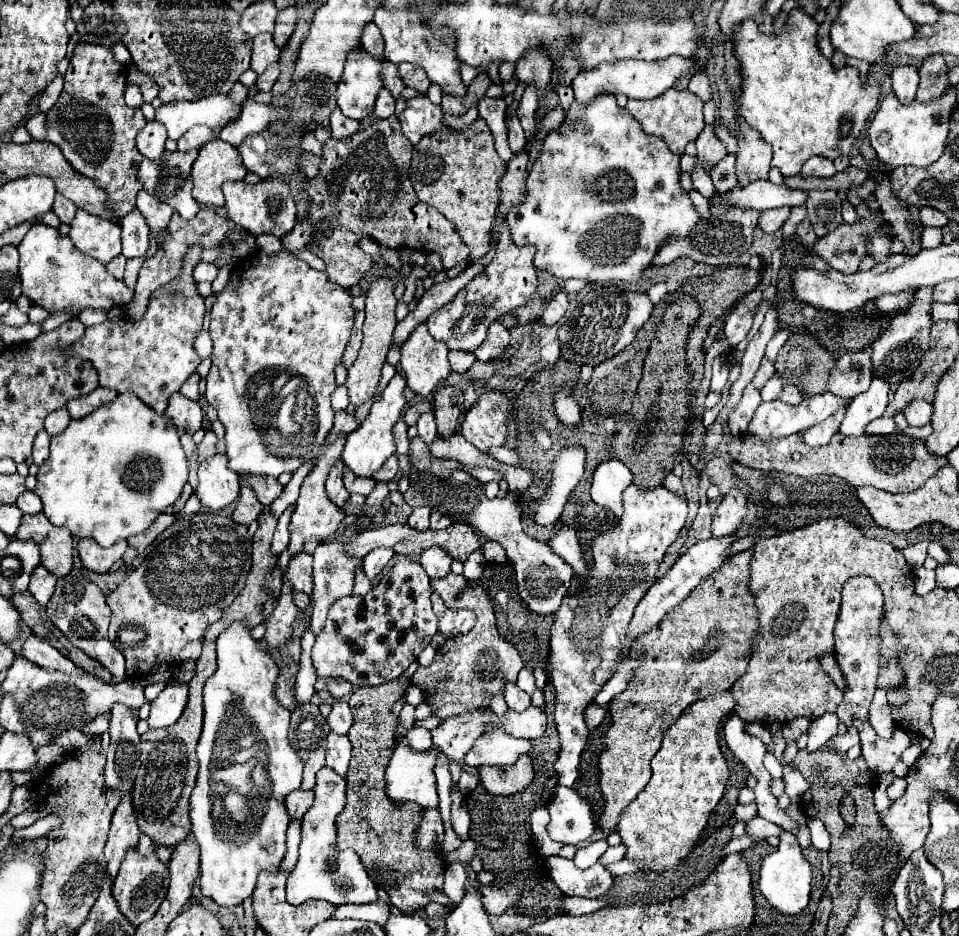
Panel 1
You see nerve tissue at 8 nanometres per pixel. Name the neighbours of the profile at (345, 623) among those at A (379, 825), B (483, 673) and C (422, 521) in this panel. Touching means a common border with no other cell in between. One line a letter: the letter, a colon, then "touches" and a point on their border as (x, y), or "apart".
A: touches (377, 684)
B: touches (430, 585)
C: apart

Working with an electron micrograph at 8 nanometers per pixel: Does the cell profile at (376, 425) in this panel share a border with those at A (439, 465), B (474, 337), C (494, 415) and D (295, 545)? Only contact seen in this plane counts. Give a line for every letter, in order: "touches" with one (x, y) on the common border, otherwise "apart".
A: apart
B: apart
C: apart
D: touches (344, 447)

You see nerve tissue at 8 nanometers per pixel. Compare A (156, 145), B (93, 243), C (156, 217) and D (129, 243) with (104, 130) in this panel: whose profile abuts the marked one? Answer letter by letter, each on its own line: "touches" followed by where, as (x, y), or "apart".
A: touches (135, 141)
B: touches (112, 219)
C: touches (136, 197)
D: touches (127, 213)

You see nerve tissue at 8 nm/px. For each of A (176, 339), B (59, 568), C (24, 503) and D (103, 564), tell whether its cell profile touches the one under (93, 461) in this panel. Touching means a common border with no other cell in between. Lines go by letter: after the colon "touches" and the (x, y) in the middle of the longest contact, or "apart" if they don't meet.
A: touches (142, 401)
B: touches (57, 524)
C: touches (40, 499)
D: touches (99, 544)

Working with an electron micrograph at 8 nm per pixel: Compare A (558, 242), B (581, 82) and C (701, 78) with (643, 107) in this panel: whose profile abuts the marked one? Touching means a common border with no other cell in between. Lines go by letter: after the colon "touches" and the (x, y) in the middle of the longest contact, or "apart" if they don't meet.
A: touches (651, 134)
B: touches (650, 98)
C: touches (696, 95)

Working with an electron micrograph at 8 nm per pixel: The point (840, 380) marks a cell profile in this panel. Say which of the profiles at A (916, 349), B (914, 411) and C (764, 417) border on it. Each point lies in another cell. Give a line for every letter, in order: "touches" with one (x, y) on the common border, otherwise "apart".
A: touches (870, 362)
B: apart
C: touches (836, 396)

